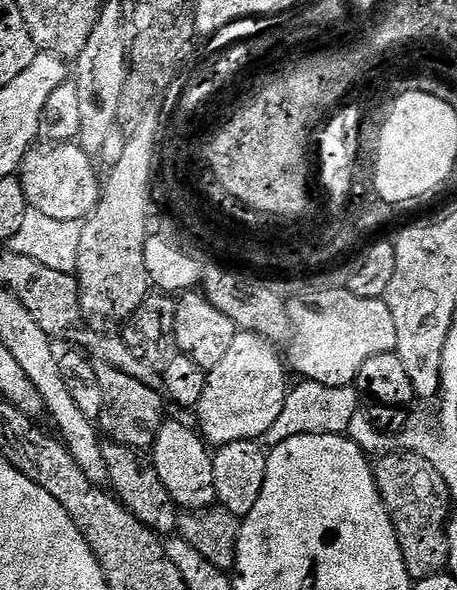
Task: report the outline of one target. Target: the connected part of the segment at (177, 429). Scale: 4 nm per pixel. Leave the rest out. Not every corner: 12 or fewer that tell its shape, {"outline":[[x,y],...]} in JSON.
{"outline":[[164,420],[149,460],[183,511],[217,501],[212,450]]}

